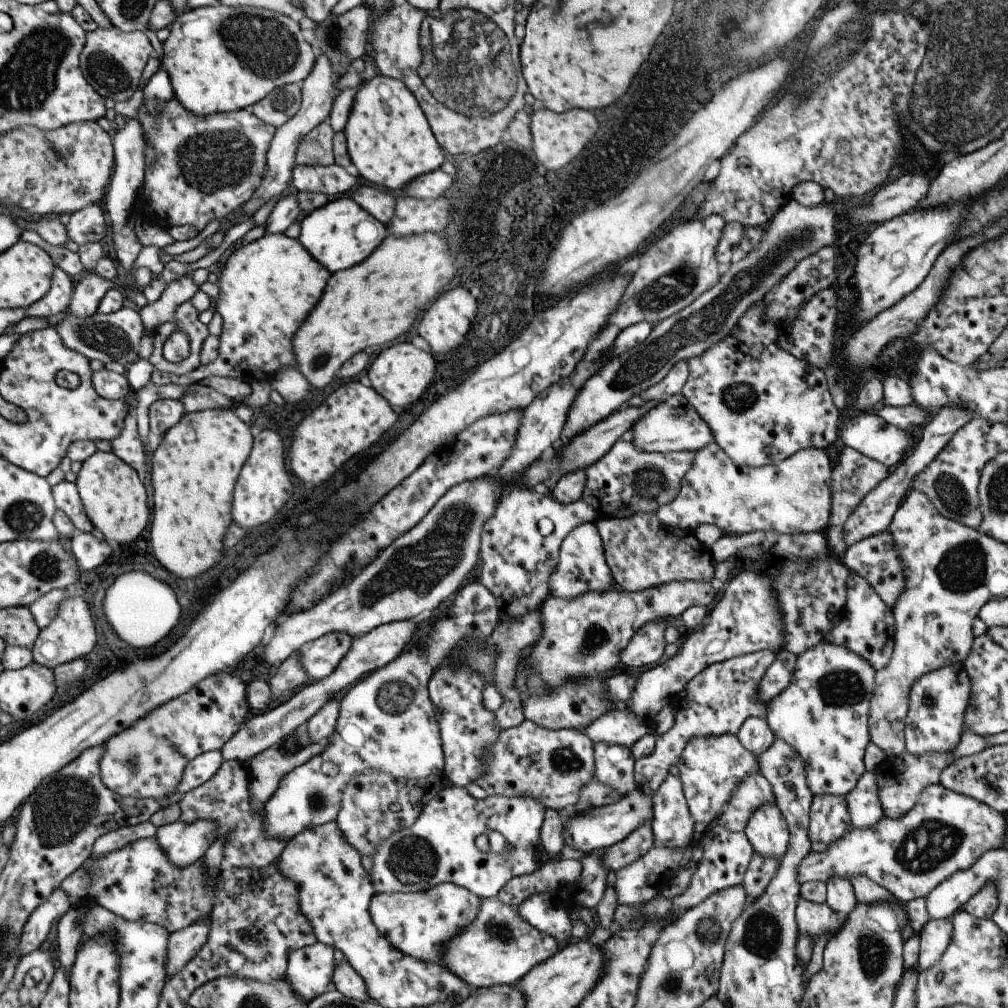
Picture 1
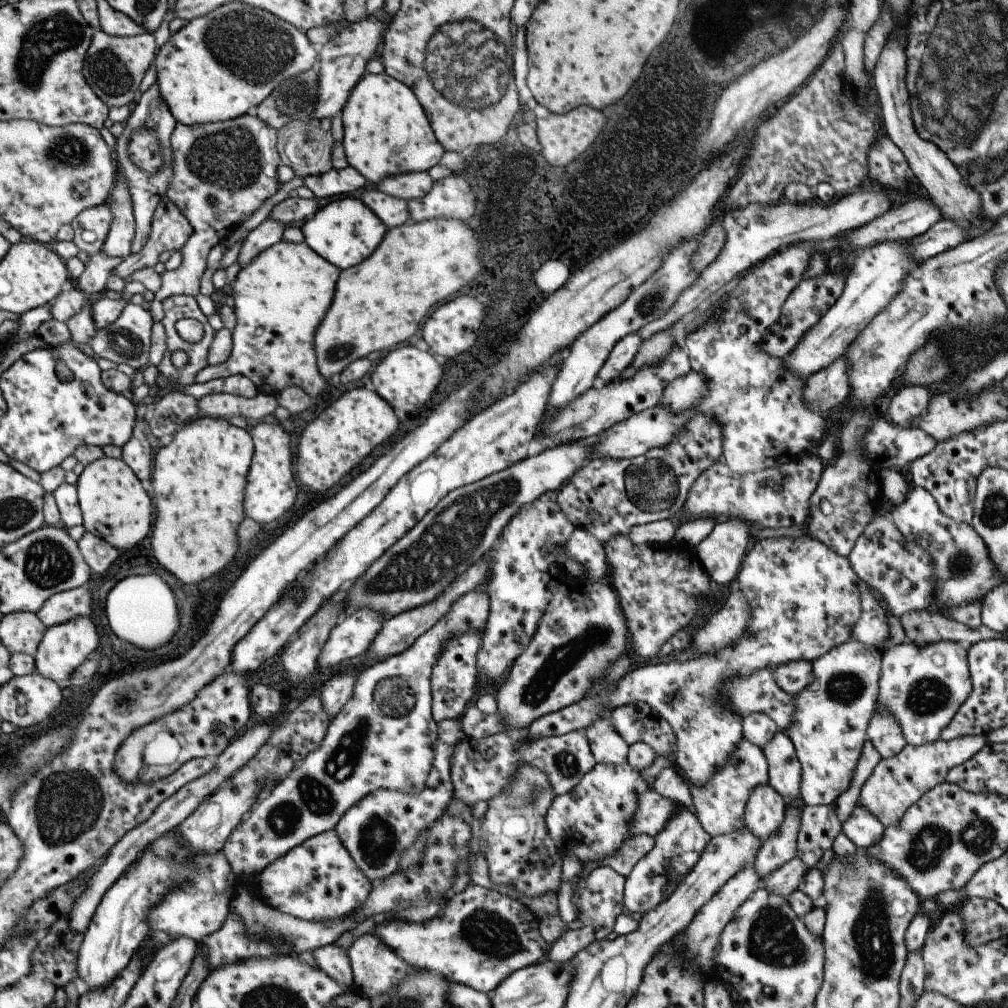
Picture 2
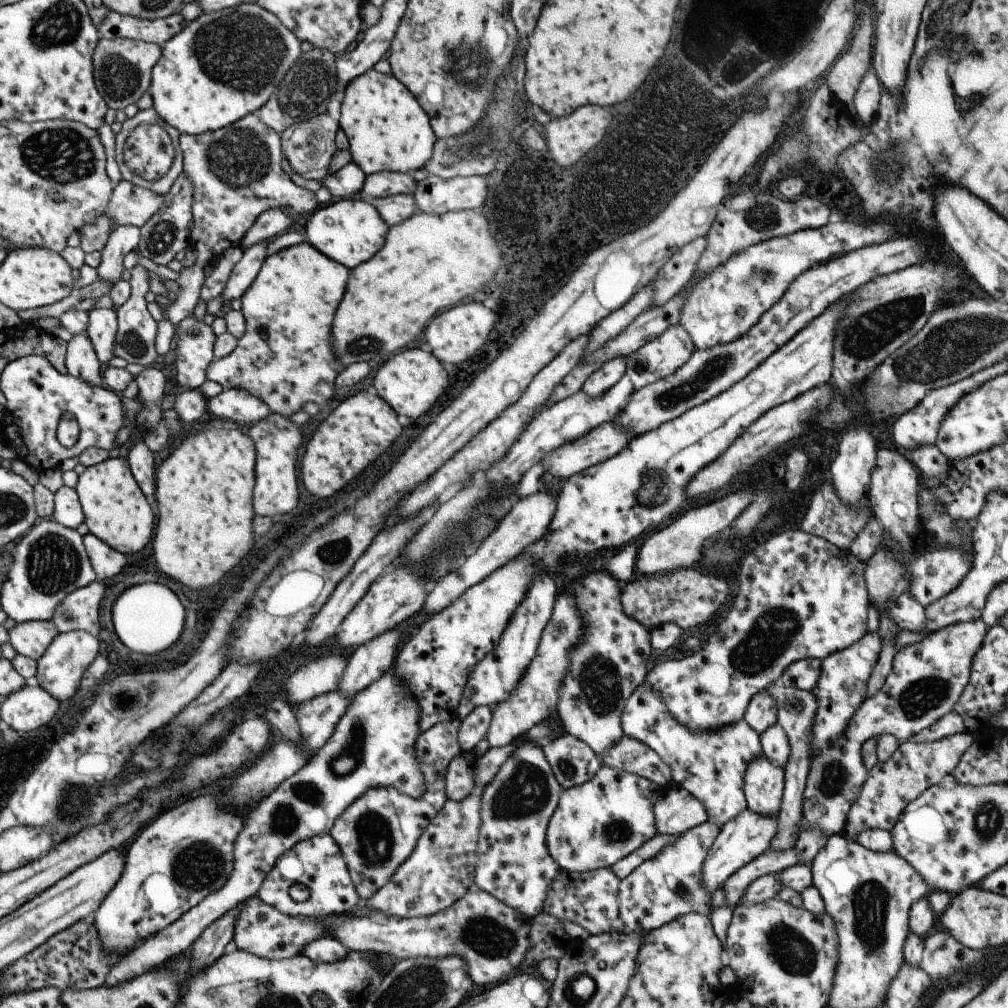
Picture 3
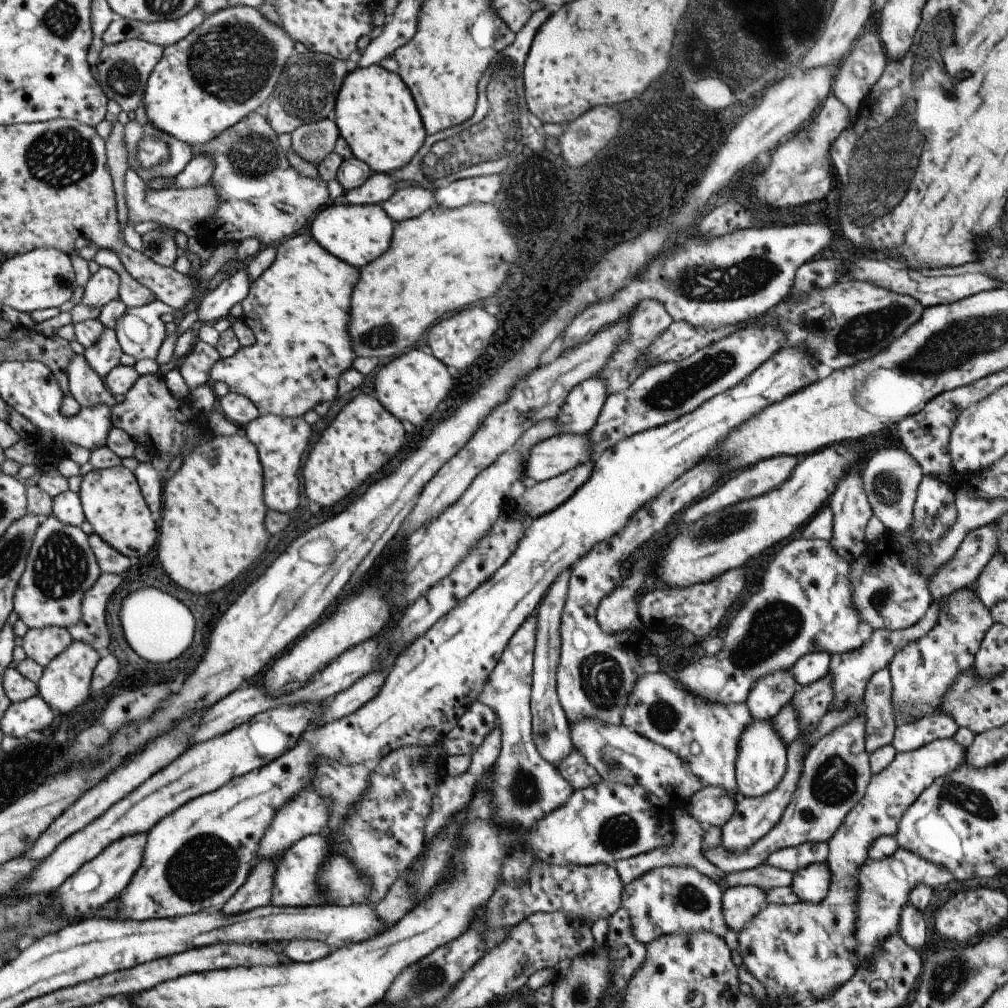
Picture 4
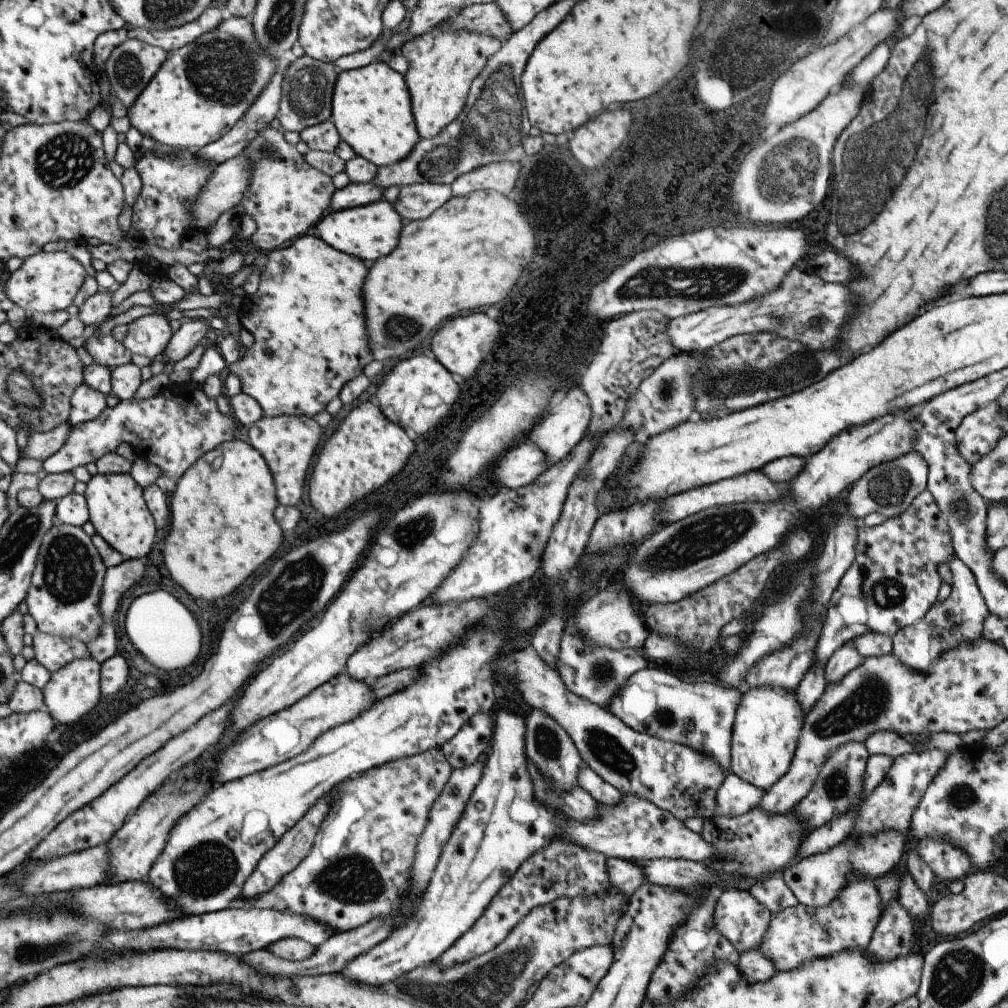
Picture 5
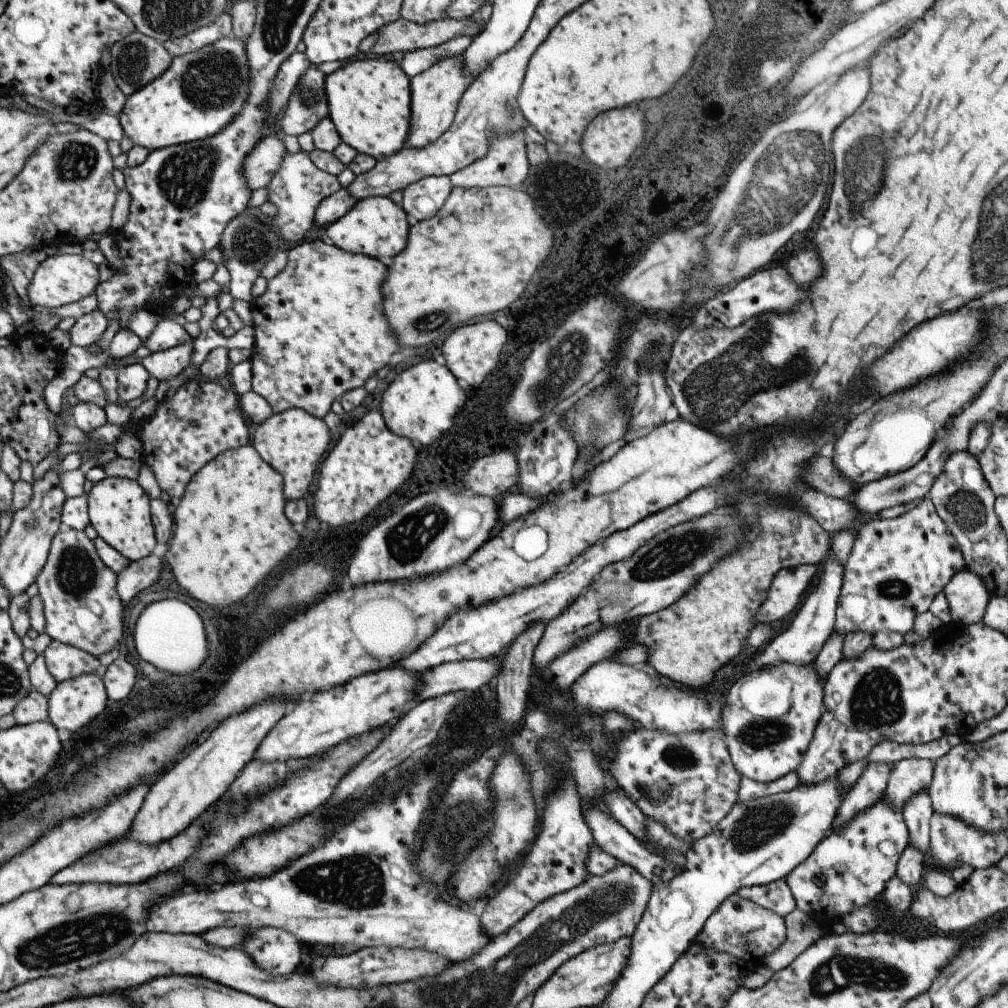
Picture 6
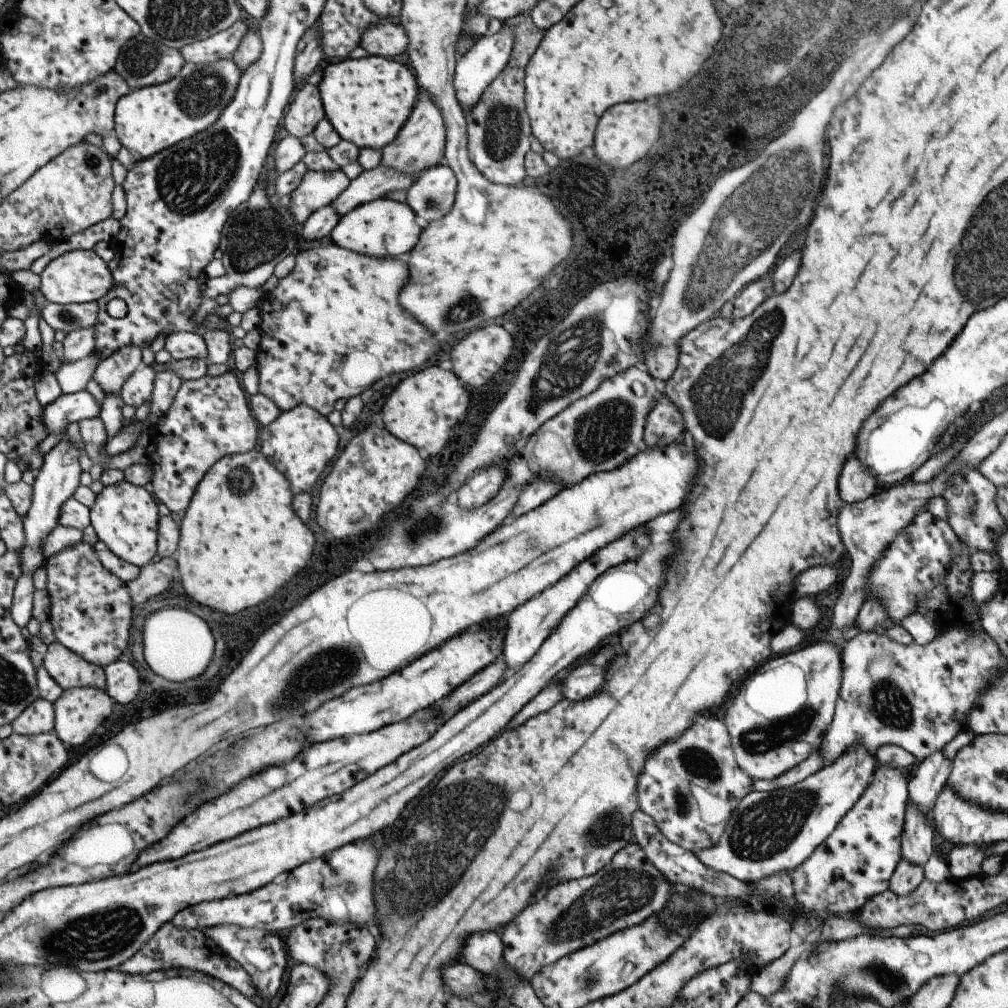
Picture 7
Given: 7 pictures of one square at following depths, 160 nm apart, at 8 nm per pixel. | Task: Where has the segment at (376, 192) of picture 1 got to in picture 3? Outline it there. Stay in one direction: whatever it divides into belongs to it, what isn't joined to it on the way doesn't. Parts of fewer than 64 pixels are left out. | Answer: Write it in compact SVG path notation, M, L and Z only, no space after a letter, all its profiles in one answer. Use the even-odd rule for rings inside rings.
M412 194L373 198L371 205L377 210L377 214L388 228L407 220L407 218L411 218L417 212Z

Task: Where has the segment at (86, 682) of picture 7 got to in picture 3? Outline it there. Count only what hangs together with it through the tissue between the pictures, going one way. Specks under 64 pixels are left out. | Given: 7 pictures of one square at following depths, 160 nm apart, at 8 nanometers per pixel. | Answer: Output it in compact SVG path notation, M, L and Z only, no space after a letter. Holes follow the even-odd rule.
M31 620L16 623L11 630L7 630L7 642L16 654L37 661L57 634L50 621Z

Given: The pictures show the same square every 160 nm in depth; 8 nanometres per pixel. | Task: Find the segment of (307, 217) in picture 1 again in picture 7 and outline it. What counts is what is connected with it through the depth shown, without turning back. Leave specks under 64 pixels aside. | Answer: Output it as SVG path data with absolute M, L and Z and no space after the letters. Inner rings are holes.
M381 197L356 206L339 217L328 235L333 244L351 252L375 258L397 258L407 254L417 244L420 232L414 212L406 202Z

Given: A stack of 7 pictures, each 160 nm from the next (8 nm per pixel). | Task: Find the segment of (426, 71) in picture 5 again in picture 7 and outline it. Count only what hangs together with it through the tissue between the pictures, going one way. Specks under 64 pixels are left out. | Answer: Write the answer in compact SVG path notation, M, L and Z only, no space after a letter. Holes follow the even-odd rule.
M419 90L418 99L413 105L407 120L395 135L393 141L383 146L380 151L379 165L403 174L419 174L429 167L439 165L443 158L445 144L445 127L442 114L434 105L428 94Z

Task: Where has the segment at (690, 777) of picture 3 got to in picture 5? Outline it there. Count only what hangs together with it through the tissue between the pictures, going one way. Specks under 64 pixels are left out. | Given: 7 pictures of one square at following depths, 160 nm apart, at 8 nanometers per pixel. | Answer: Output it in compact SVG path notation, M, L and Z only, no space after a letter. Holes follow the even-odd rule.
M645 667L627 678L625 686L607 703L606 708L629 728L695 749L706 757L711 757L722 771L729 772L731 727L740 693L739 689L723 687L713 682L692 680L685 683L669 672Z

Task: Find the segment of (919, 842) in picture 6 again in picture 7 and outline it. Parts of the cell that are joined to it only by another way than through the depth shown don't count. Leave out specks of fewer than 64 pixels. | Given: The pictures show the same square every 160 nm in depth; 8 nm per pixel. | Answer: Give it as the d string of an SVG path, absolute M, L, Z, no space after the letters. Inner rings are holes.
M935 751L921 760L913 776L907 778L908 800L925 816L929 816L937 793L946 784L951 761L941 751Z

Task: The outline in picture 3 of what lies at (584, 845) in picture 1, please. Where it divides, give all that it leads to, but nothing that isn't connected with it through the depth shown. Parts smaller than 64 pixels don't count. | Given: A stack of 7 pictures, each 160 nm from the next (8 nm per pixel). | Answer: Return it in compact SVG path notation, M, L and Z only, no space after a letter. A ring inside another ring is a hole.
M676 785L661 791L651 810L655 835L677 836L707 821L703 804Z

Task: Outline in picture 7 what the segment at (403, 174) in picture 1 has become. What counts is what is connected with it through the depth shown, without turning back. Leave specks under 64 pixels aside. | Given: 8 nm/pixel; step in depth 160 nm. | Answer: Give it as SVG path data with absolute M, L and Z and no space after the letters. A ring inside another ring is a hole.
M377 55L345 58L326 65L316 87L324 117L341 139L360 148L381 150L393 141L418 99L418 83L407 66Z

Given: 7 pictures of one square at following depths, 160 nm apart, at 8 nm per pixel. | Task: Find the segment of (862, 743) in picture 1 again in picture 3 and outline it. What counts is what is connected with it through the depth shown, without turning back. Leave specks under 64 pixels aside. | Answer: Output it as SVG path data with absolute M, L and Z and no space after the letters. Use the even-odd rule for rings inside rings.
M877 631L866 632L857 642L844 650L829 654L820 660L820 674L815 687L811 690L815 696L815 717L811 726L811 744L809 758L815 758L821 750L829 750L833 744L843 738L843 730L847 730L847 722L853 718L855 710L867 697L867 680L879 657L881 638Z

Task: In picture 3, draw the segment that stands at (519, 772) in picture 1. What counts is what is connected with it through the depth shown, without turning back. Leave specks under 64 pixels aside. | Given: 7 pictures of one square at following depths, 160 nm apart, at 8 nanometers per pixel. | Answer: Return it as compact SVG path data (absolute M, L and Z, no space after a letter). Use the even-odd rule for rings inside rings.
M566 733L544 742L540 749L563 791L591 780L601 764L585 742ZM461 752L455 756L446 769L443 778L444 792L448 800L459 802L468 797L471 790L475 790L475 782L473 782L473 772L471 771L472 763L468 762L467 752Z

